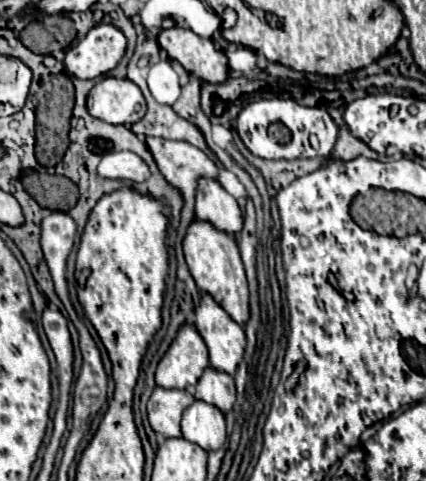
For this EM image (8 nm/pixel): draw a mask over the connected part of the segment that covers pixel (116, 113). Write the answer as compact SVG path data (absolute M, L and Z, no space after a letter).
M104 77L90 91L88 111L92 117L112 125L132 125L144 117L146 99L130 79Z

